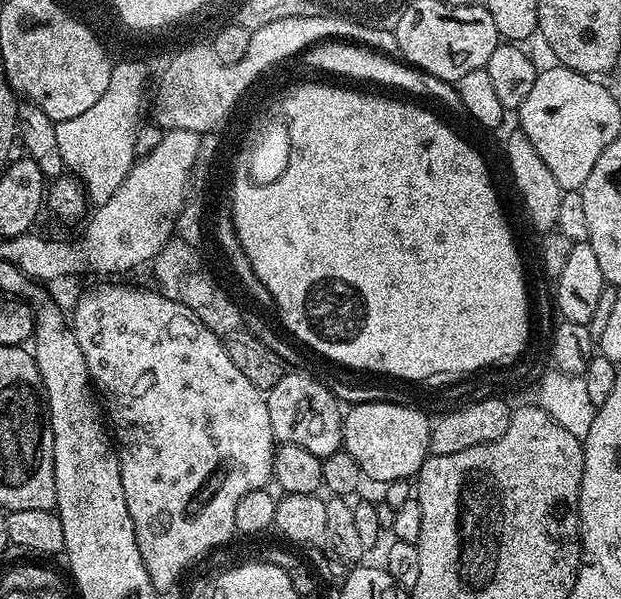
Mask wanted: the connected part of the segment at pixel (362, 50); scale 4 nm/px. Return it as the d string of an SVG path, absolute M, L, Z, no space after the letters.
M329 41L318 43L309 47L300 55L301 64L306 67L308 64L318 65L318 73L326 75L340 75L358 81L368 81L386 87L402 87L404 85L422 86L430 95L440 99L441 103L450 111L463 112L461 95L457 93L453 84L444 82L433 75L425 75L419 68L412 67L393 56L383 55L379 51L370 50L355 43L342 43L339 41Z

